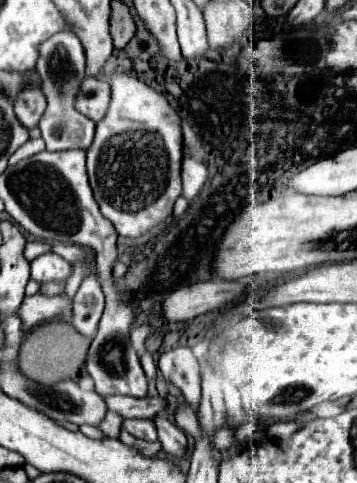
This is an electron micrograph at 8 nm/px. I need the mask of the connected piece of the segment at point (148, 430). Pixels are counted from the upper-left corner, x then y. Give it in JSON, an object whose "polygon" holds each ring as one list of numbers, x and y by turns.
{"polygon":[[124,419,122,427,138,439,144,439,144,441,156,441,158,439,156,437,156,425,152,419]]}

